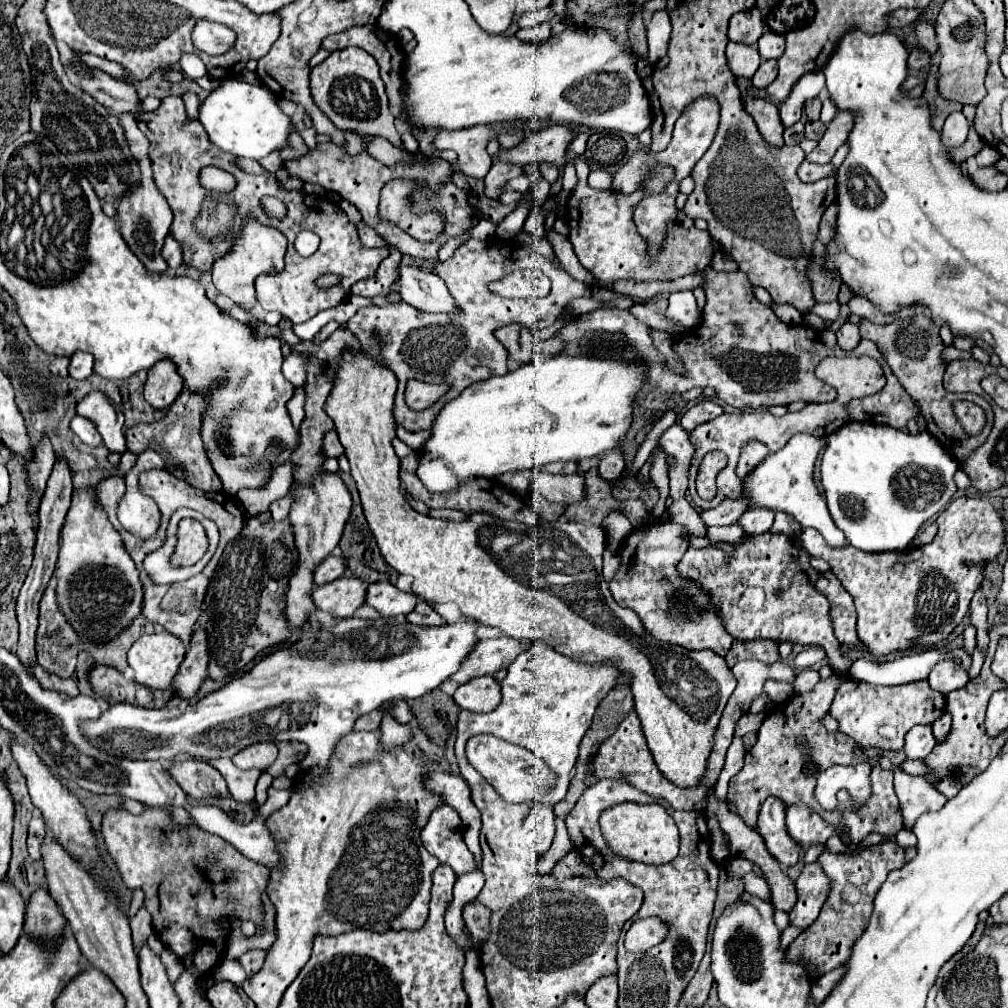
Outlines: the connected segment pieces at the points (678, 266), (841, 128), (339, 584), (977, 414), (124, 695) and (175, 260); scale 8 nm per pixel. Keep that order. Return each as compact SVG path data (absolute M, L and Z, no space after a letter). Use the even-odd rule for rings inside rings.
M577 157L573 159L577 167L579 185L573 189L569 203L565 205L565 223L569 225L569 241L579 263L591 271L601 281L619 281L619 279L635 279L635 281L673 281L691 273L699 273L707 267L713 245L707 231L699 231L697 227L685 229L681 225L671 225L667 237L663 239L663 249L655 257L647 253L647 241L639 235L633 223L633 211L639 203L639 195L623 195L619 191L597 191L587 185L589 167Z
M839 111L835 119L827 125L825 135L821 137L821 143L807 155L807 161L811 163L829 163L835 151L847 141L849 131L853 129L853 117L847 111Z
M339 577L331 583L315 587L311 591L311 599L317 609L345 619L365 603L365 587L357 577Z
M963 401L963 403L955 403L953 409L957 411L957 419L961 419L961 425L963 425L963 429L967 433L975 435L975 433L979 433L983 429L983 425L985 425L985 413L983 413L981 407Z
M97 665L91 675L91 685L97 697L107 699L109 703L131 703L137 705L137 685L133 681L127 681L117 669L113 667L105 667L105 665Z
M165 237L165 245L161 249L165 263L169 265L169 273L175 273L175 269L183 263L181 259L181 245L173 237Z

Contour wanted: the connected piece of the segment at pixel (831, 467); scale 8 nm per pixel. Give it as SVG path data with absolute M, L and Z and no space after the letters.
M849 421L827 437L827 449L821 461L821 481L829 513L835 525L845 533L849 545L869 553L887 553L905 551L919 527L937 517L949 505L957 493L957 485L953 483L957 469L959 463L929 431L911 435L887 425Z

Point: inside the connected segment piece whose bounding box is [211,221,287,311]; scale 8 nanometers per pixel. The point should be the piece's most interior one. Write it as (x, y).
(259, 249)

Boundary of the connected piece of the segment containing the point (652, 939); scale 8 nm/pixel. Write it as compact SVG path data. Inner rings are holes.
M647 917L635 921L625 933L625 947L631 953L643 953L663 941L663 921L659 917Z

